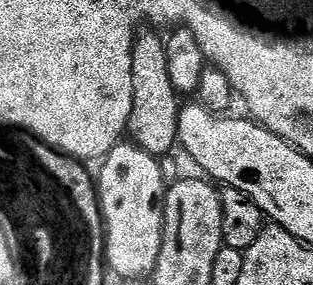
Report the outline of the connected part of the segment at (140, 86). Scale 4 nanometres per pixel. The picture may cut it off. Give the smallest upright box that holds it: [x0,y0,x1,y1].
[128,30,180,157]

